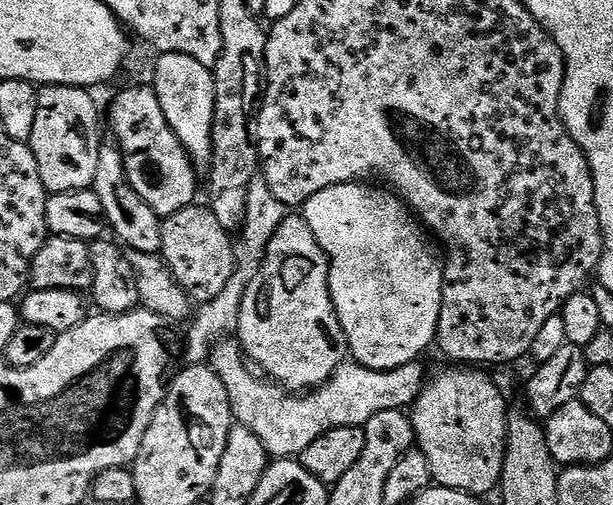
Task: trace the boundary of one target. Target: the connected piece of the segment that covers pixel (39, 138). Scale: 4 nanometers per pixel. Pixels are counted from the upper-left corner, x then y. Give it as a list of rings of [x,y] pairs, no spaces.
[[[47,85],[37,94],[35,111],[35,131],[31,131],[27,142],[39,163],[39,179],[43,179],[46,194],[74,193],[88,189],[95,179],[95,167],[99,163],[99,151],[103,138],[97,134],[97,105],[88,88],[76,85]]]

